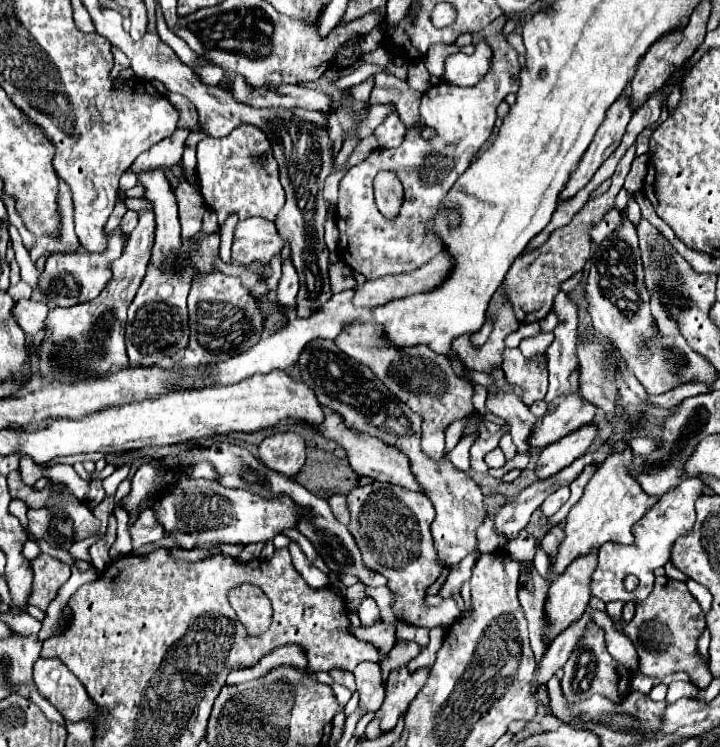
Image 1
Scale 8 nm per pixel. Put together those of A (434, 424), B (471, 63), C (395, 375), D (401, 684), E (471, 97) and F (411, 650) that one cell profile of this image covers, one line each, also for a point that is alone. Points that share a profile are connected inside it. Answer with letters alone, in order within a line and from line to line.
A C
B
D
E
F

